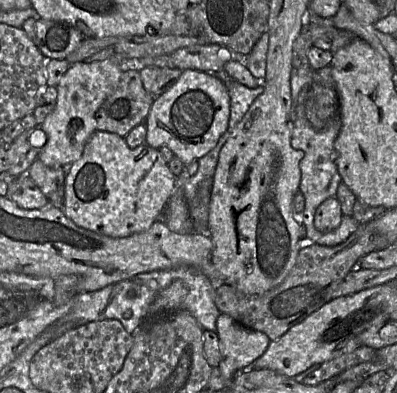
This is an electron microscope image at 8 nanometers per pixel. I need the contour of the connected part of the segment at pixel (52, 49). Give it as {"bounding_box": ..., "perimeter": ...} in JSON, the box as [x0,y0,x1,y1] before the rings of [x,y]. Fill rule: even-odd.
{"bounding_box":[34,18,84,59],"perimeter":[[[37,18],[34,44],[45,58],[65,59],[84,39],[82,32],[63,21]]]}

